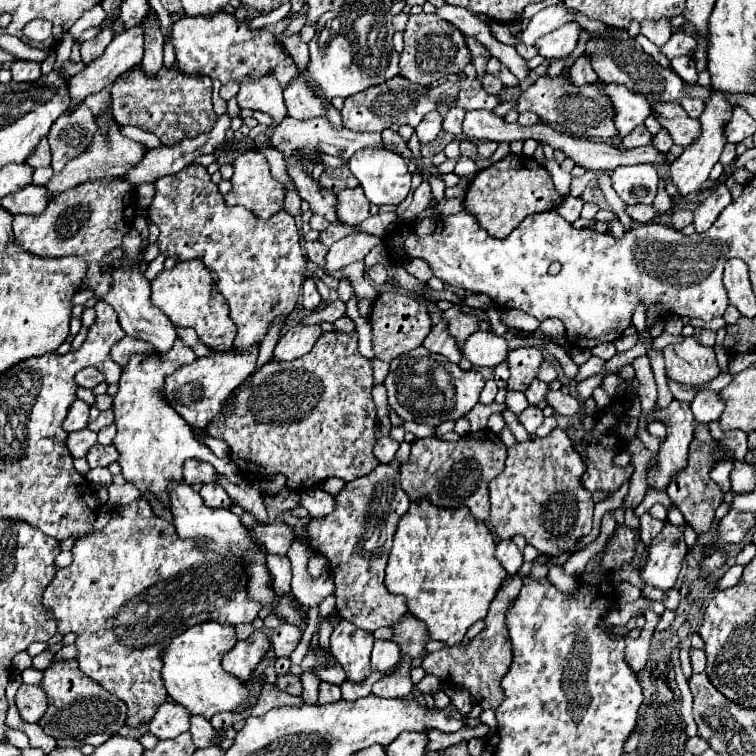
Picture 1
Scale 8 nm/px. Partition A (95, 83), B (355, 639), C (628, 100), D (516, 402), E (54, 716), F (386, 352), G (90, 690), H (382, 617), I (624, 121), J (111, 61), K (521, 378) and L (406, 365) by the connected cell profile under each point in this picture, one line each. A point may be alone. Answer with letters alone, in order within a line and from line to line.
A J
B
C I
D
E G
F
H
K
L

